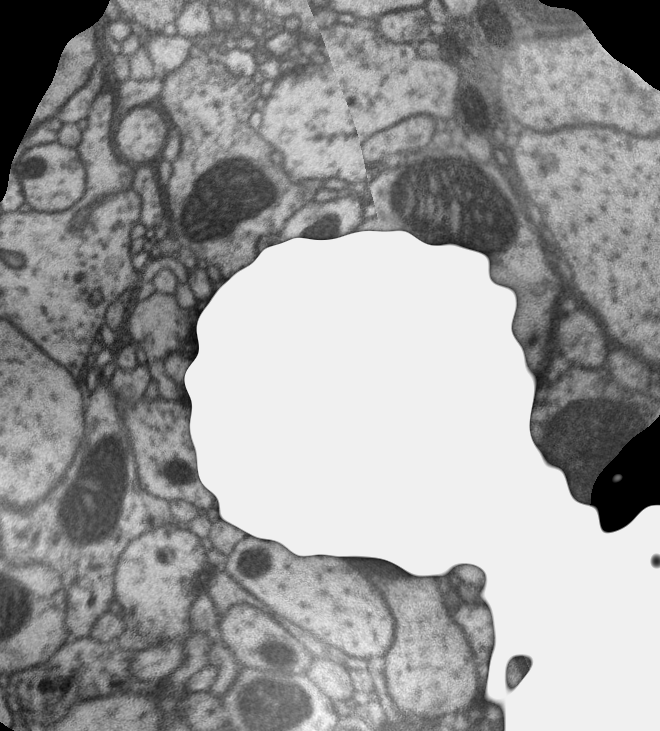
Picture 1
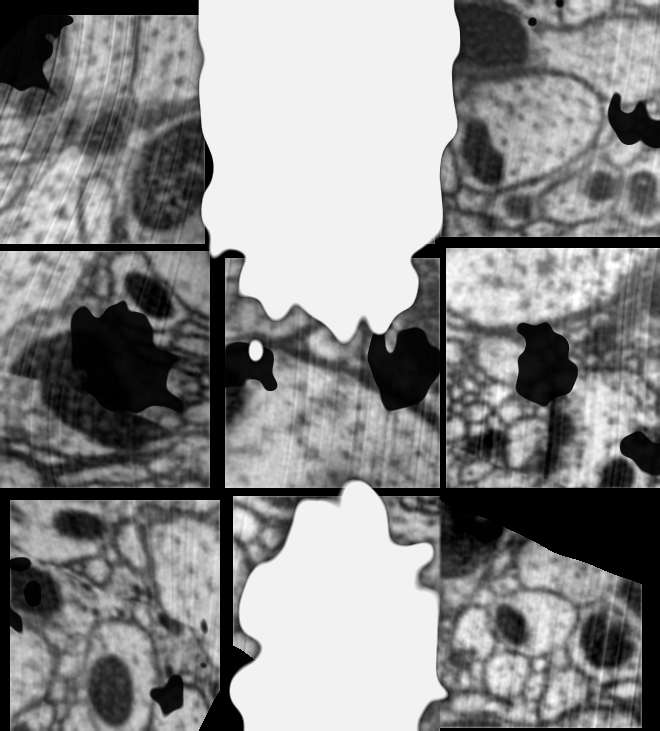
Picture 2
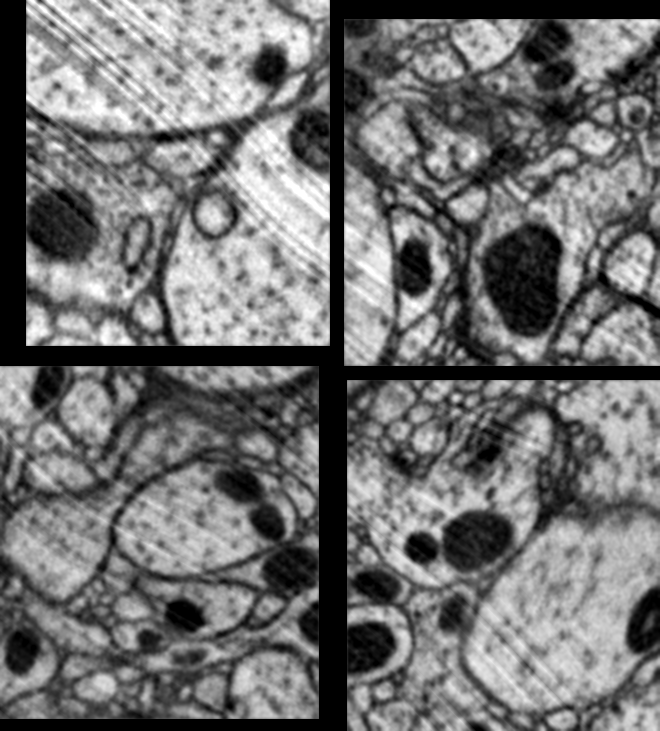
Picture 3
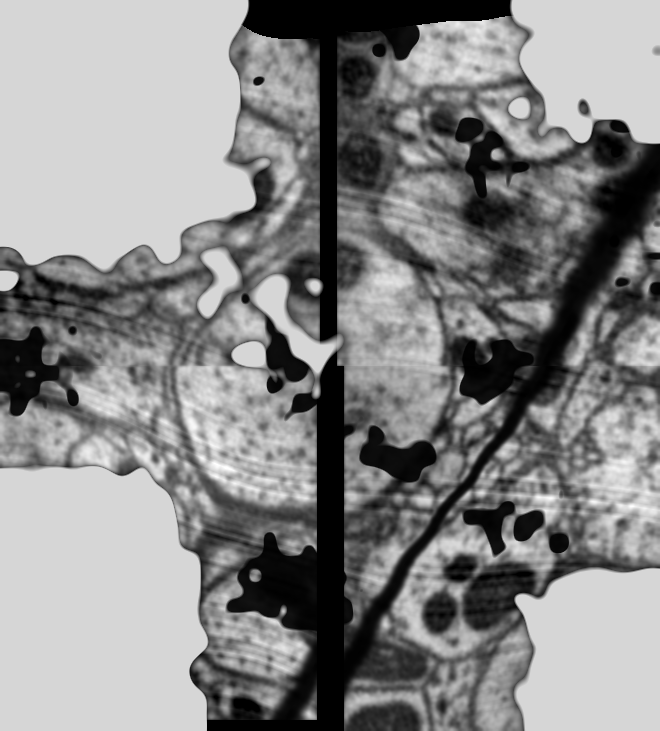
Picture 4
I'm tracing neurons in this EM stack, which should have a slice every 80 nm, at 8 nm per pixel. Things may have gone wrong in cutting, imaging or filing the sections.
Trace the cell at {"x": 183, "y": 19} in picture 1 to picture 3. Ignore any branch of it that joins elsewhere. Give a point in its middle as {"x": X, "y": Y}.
{"x": 654, "y": 153}

